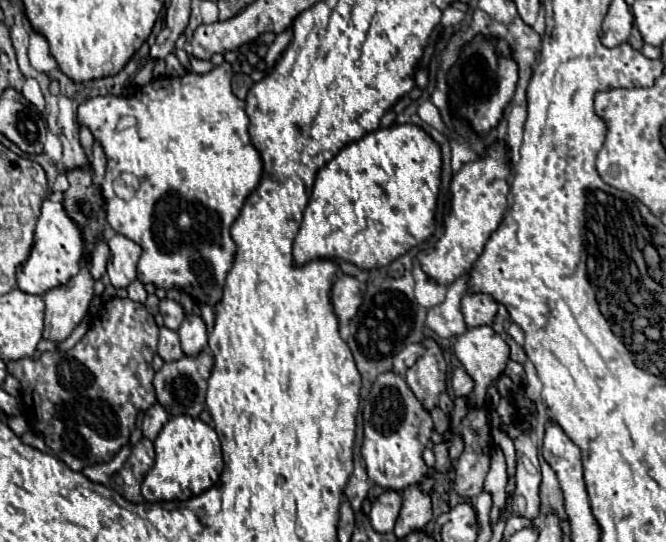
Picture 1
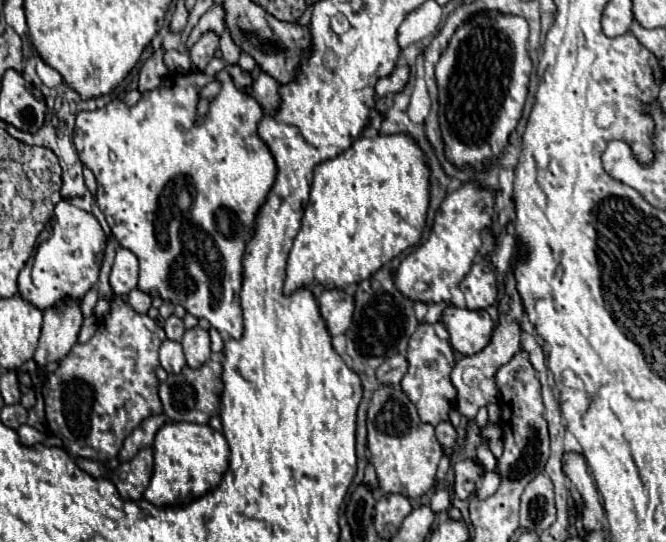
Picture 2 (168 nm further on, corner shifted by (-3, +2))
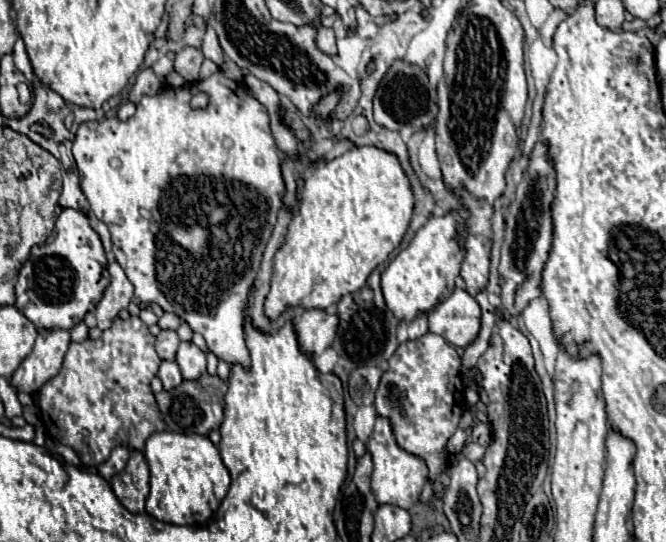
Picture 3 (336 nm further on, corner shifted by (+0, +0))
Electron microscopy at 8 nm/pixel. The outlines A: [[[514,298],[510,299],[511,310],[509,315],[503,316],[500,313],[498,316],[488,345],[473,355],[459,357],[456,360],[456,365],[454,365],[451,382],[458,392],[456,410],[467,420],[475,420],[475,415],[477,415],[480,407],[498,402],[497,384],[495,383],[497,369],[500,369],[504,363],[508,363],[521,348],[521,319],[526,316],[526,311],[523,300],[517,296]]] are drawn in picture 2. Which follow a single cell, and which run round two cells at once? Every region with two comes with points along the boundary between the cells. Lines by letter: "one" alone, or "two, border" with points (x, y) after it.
A: one

